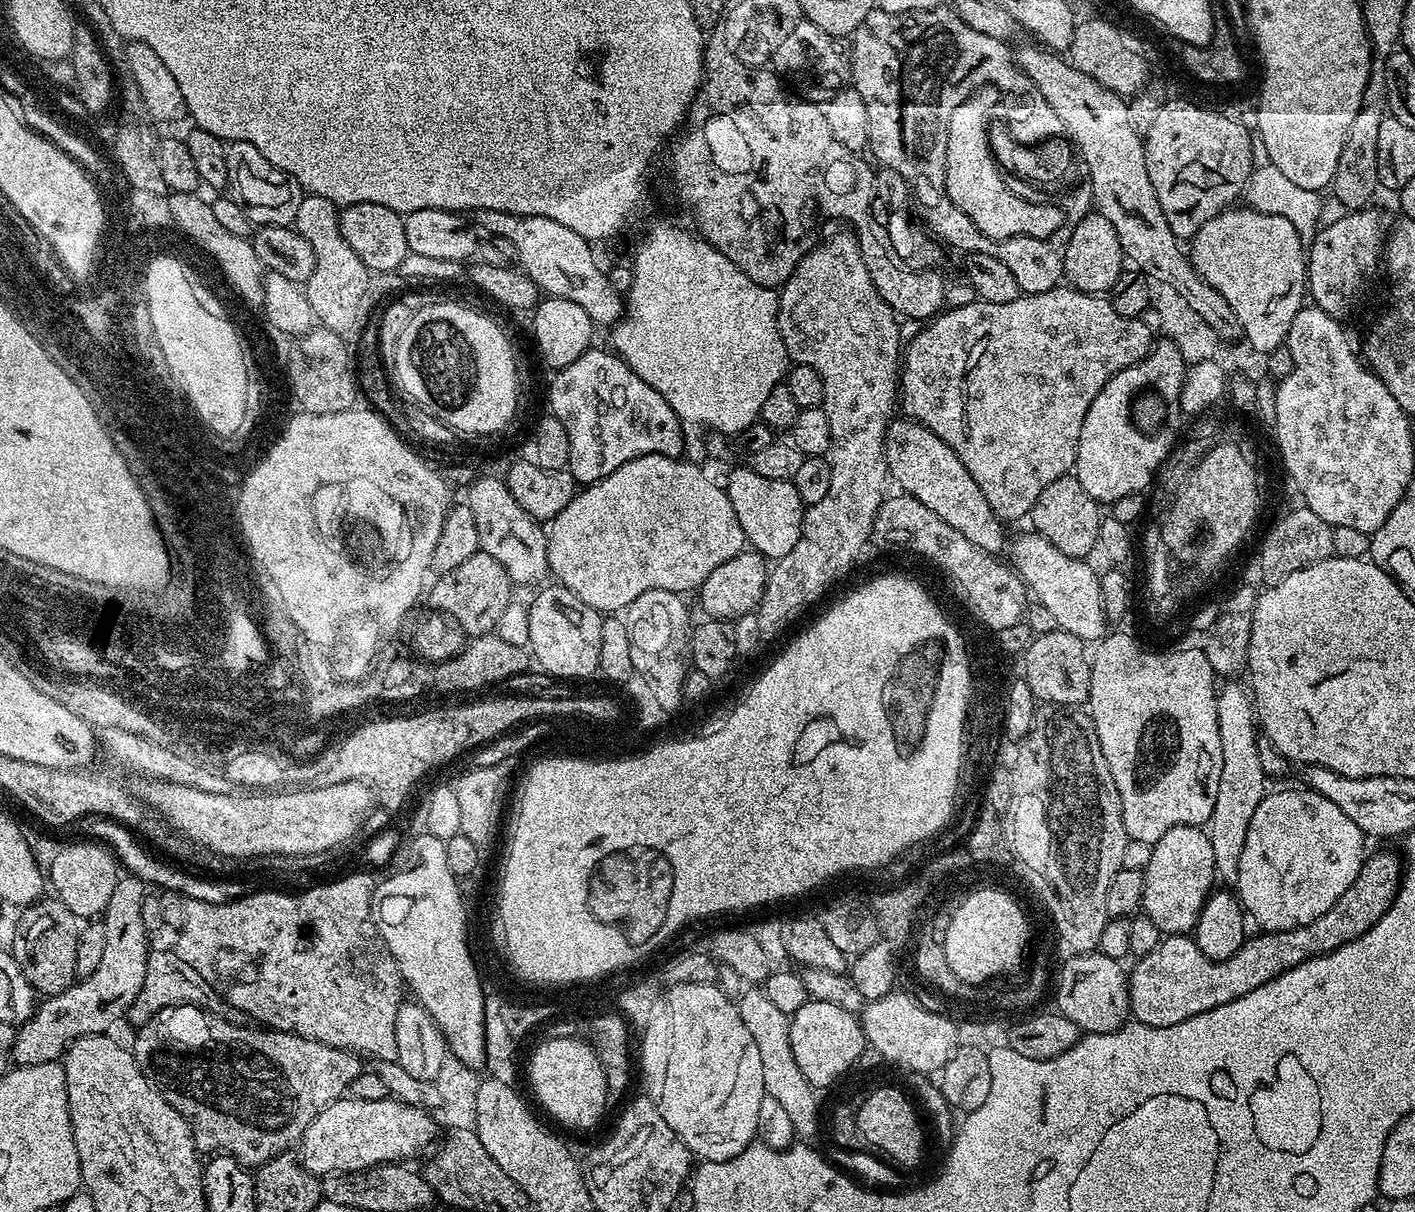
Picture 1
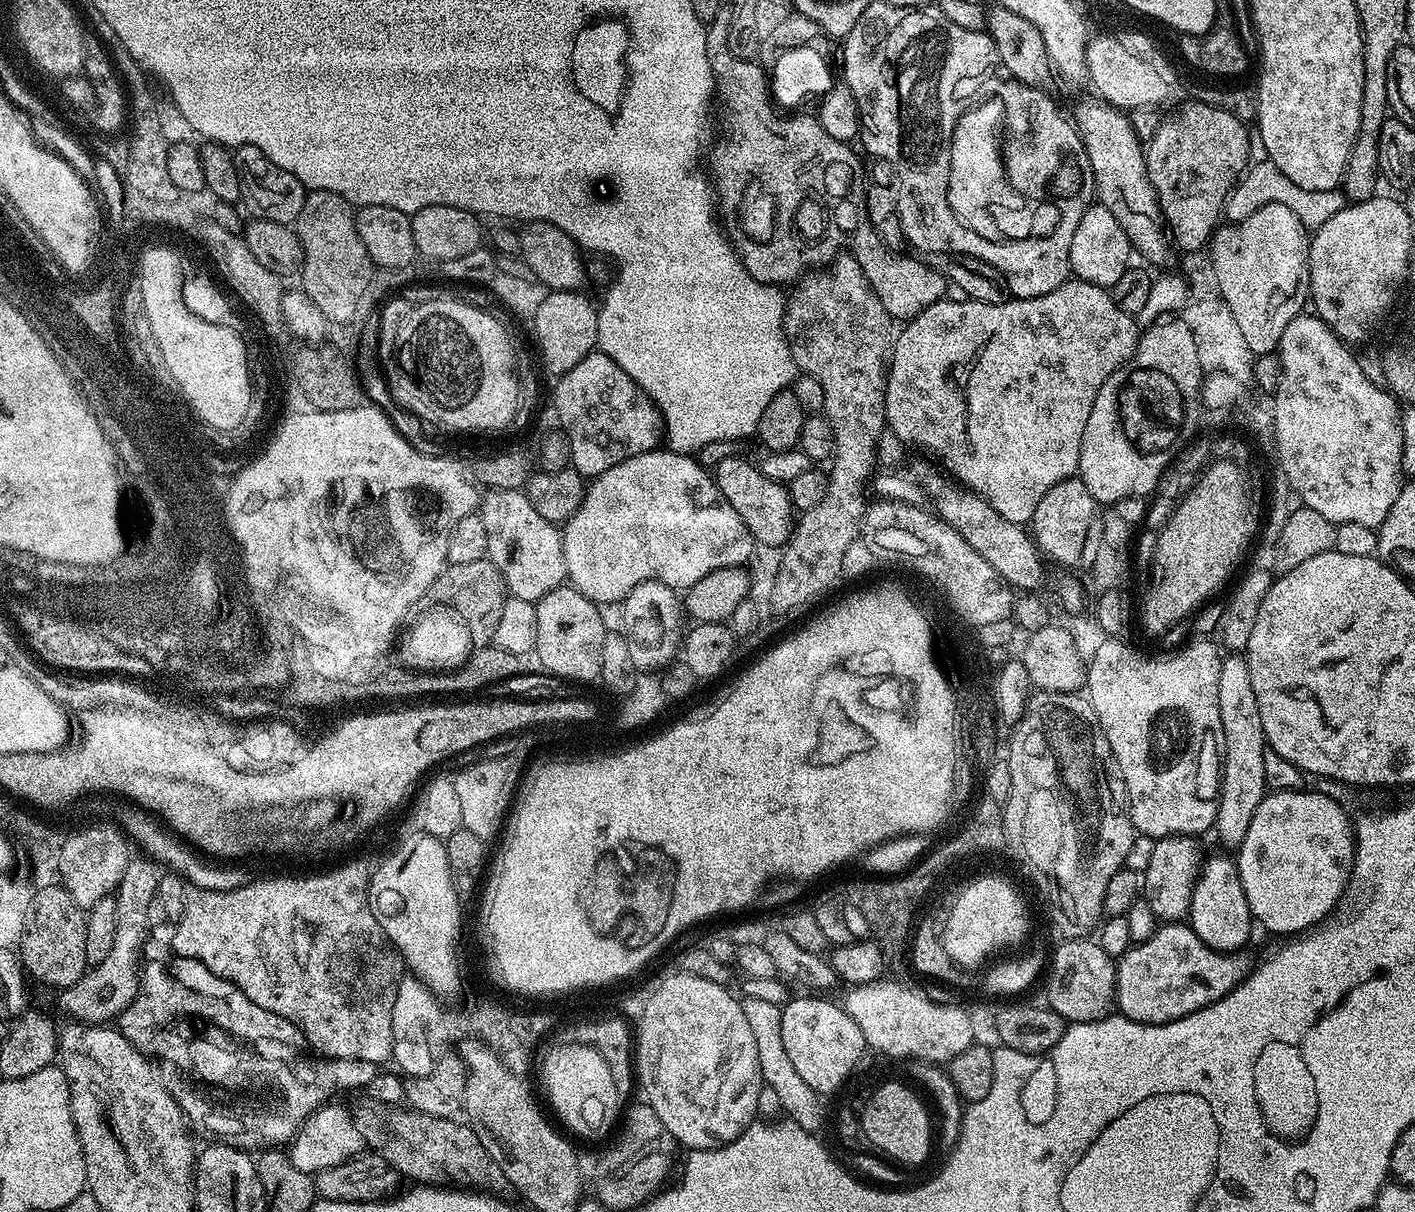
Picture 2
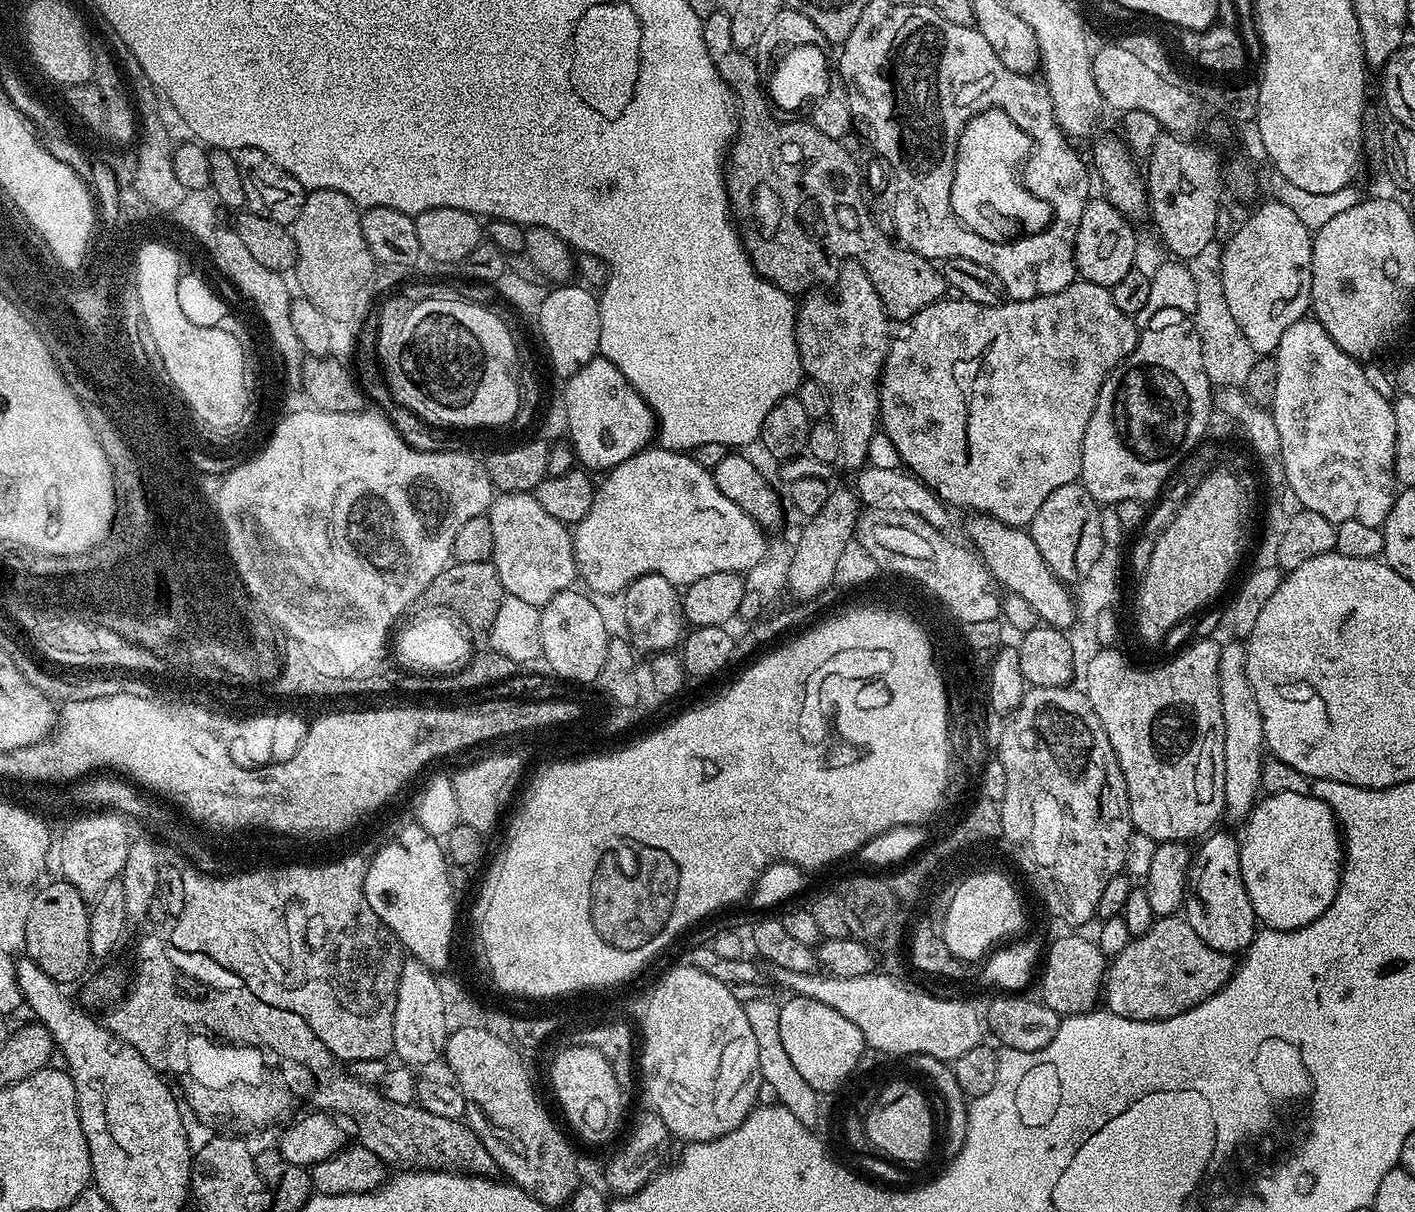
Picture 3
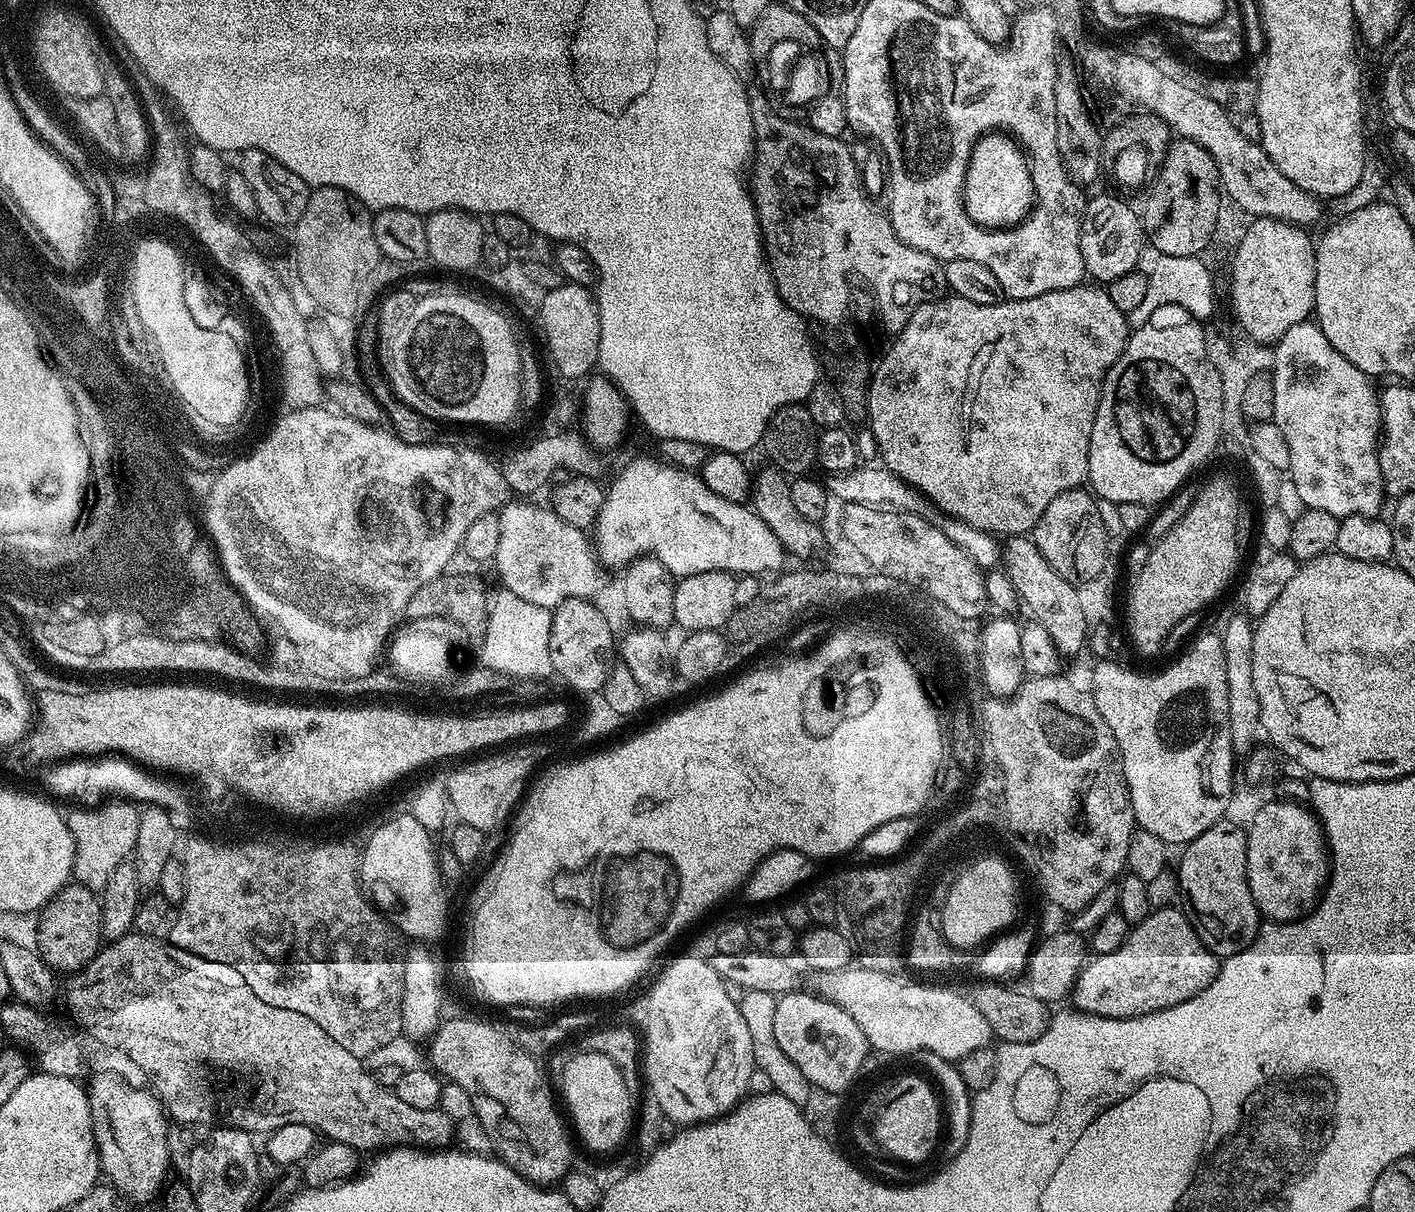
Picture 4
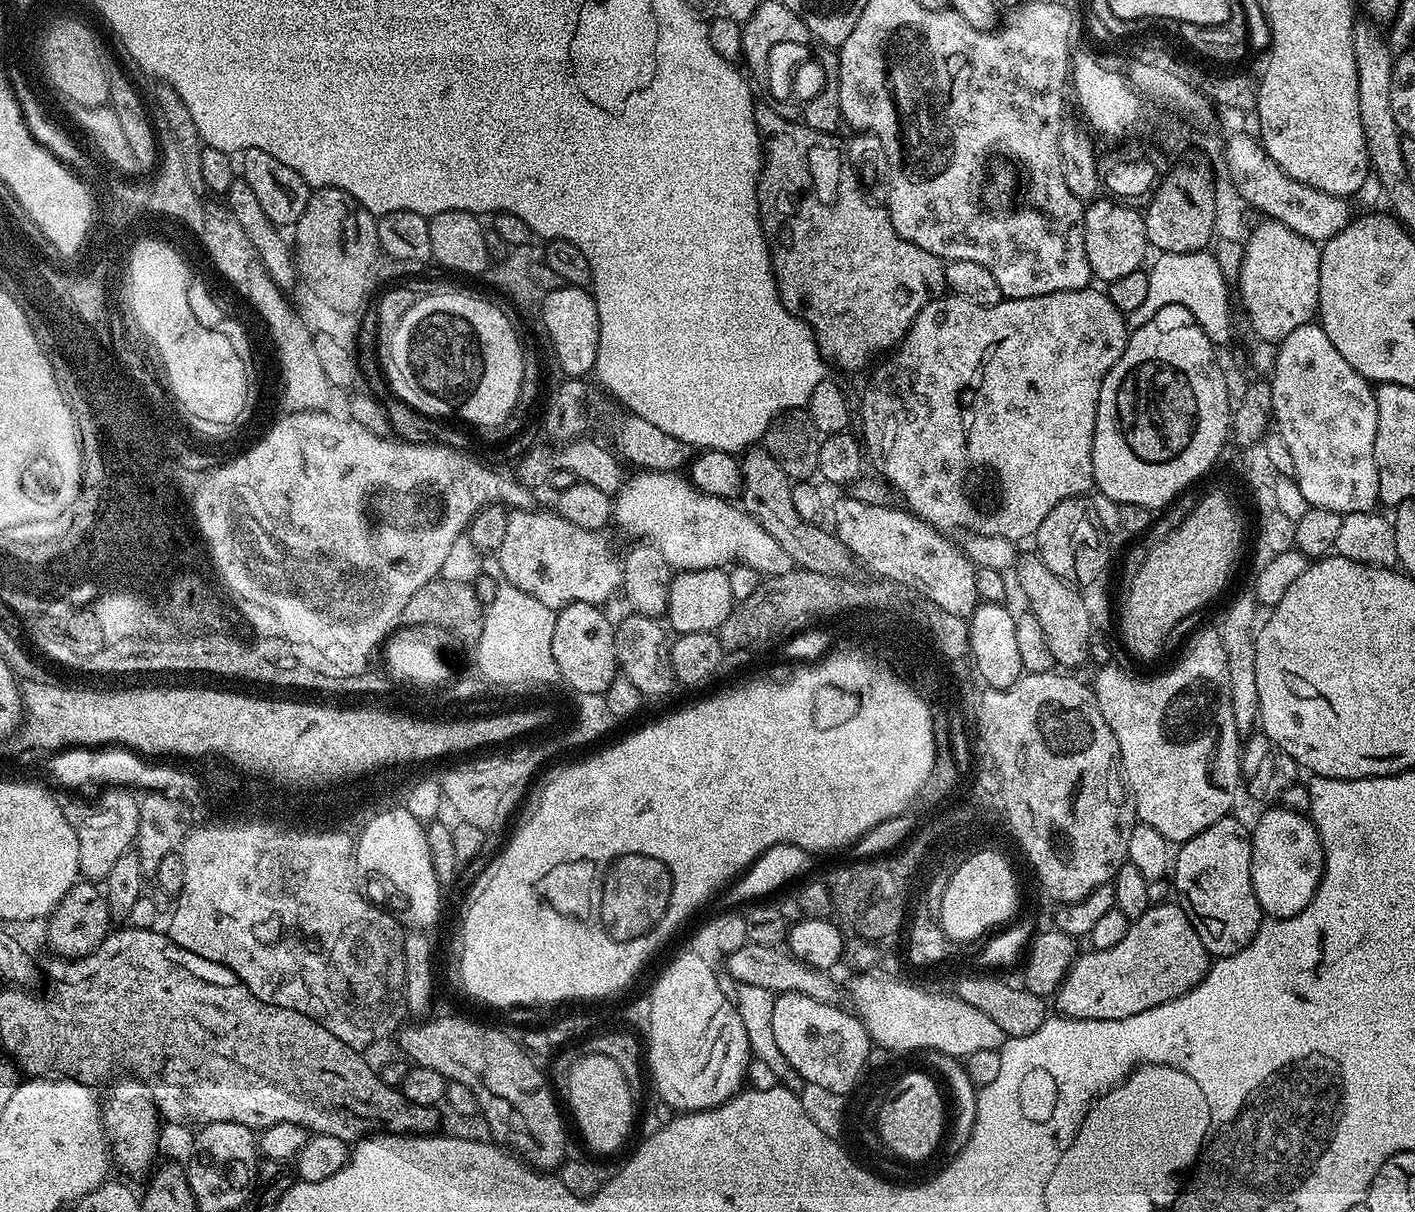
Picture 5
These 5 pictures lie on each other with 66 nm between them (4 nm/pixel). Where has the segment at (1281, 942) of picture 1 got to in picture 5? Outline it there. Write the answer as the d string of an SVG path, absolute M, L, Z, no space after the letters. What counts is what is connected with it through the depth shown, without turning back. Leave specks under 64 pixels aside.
M1165 902L1163 904L1153 904L1136 920L1131 921L1126 930L1126 938L1122 938L1122 942L1118 942L1118 946L1110 946L1110 950L1088 950L1088 953L1077 955L1072 961L1064 980L1060 983L1059 988L1054 993L1054 1001L1058 1007L1059 1015L1072 1016L1075 1020L1121 1020L1122 1018L1130 1018L1134 1014L1142 1014L1142 1010L1150 1010L1154 1006L1162 1006L1166 1002L1170 1002L1174 998L1178 998L1182 994L1186 994L1191 990L1198 981L1207 974L1210 967L1210 953L1206 950L1206 946L1202 946L1202 938L1198 938L1198 934L1194 930L1194 926L1190 922L1190 918L1184 913L1183 907L1179 903Z

